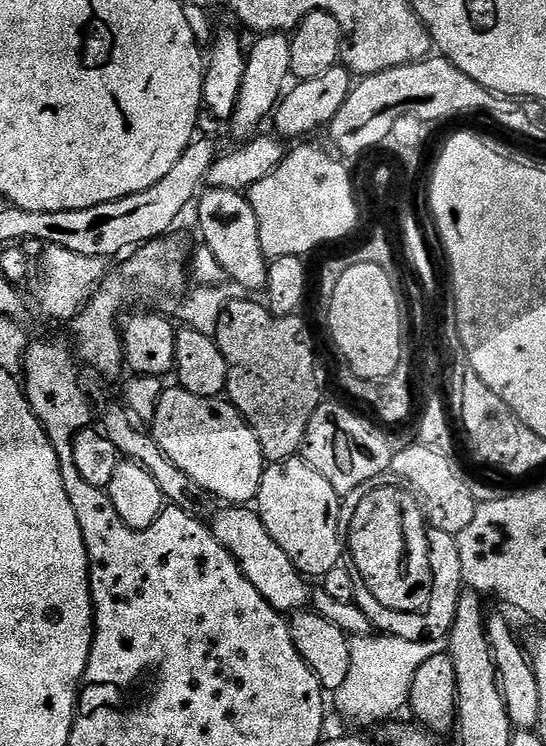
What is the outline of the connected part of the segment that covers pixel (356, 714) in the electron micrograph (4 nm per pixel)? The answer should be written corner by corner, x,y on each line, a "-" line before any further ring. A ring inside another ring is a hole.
369,634
366,636
353,636
349,639
350,671
346,673
346,682
338,686
334,694
336,708
348,720
356,724
388,722
400,711
408,708
410,686
414,686
414,674
418,674
418,666
434,654
446,651
443,639
411,640
397,636
383,634

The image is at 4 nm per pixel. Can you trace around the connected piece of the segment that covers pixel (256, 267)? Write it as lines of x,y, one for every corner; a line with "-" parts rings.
221,188
207,189
197,201
200,230
206,242
205,247
225,270
227,279
241,284
249,293
267,289
269,257
261,248
257,215
247,197
241,193

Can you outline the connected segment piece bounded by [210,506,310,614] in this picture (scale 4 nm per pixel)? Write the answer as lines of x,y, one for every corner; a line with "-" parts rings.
248,506
221,508
224,509
220,513
217,511
210,520
211,530
218,538
218,542
222,542
222,546
226,546
226,550
230,550
232,557
239,562
242,574
246,574
246,578
250,578
250,582
254,582
258,594
262,594
262,598
266,598
266,602
275,612
299,613
310,600
309,581
296,569
294,562
290,562
290,558
286,558
282,546
278,546
278,542
274,542
274,538
270,538
270,530
266,530
266,526
262,526
260,515

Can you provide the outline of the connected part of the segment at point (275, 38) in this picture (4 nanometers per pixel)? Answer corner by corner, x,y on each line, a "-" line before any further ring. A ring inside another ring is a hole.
269,32
261,35
256,45
247,49
248,65
246,74
242,78
242,90
238,94
236,109
230,121
232,132
240,138
251,138
261,131
260,123
275,113
276,105
280,103
286,85
290,80
292,67
290,66
291,39
283,32

